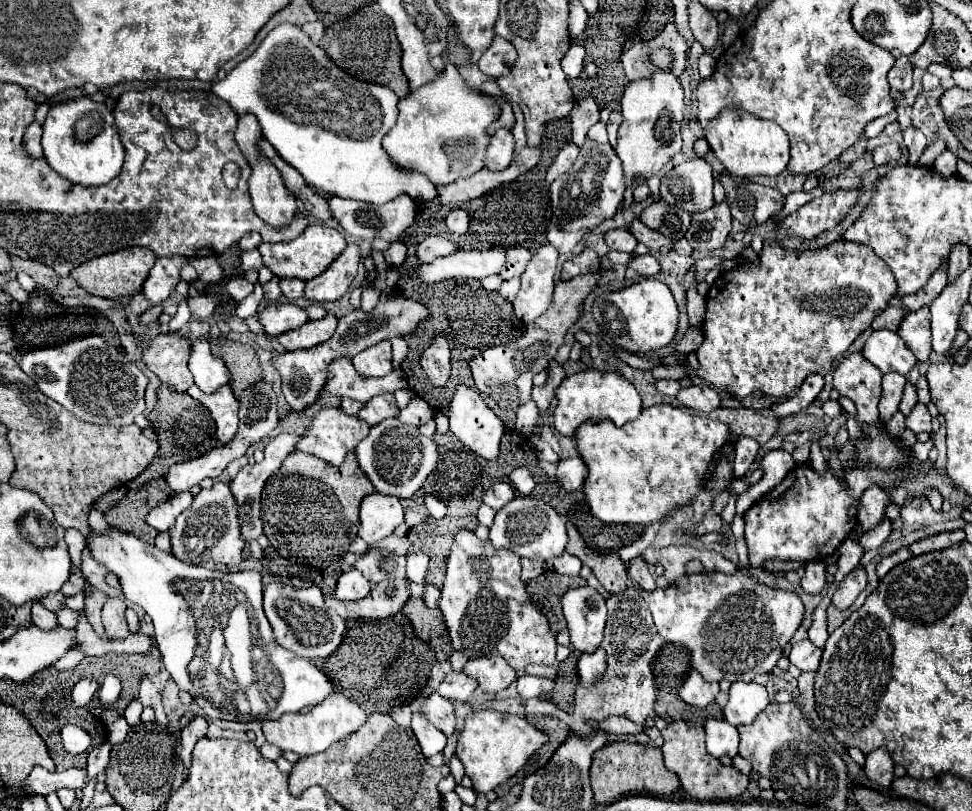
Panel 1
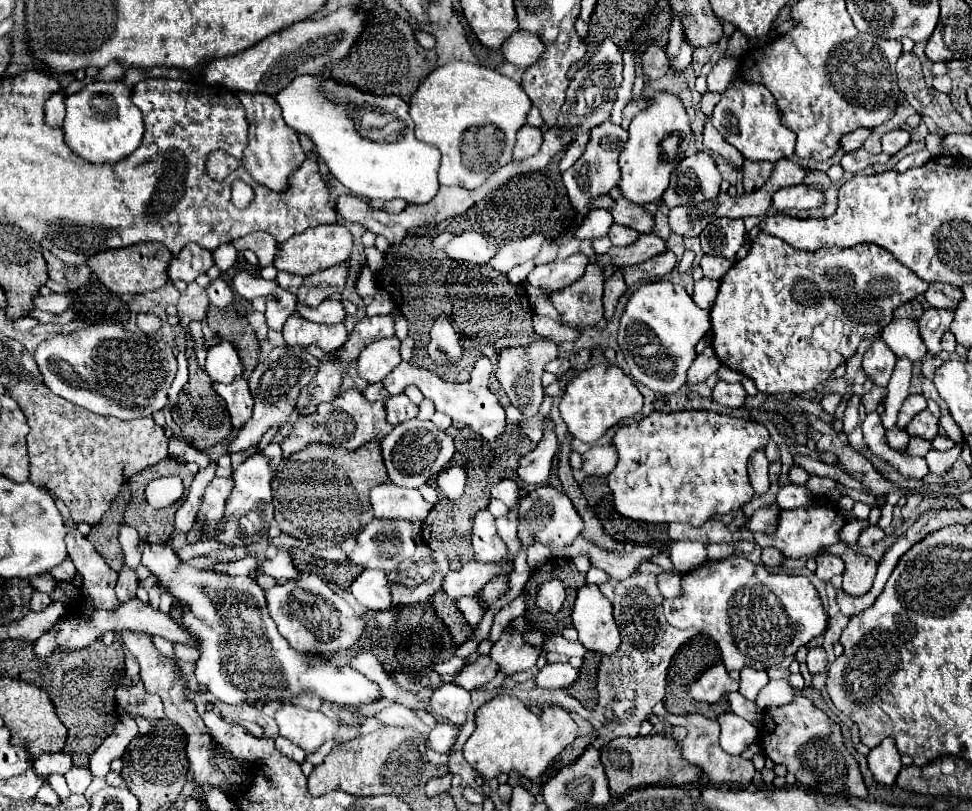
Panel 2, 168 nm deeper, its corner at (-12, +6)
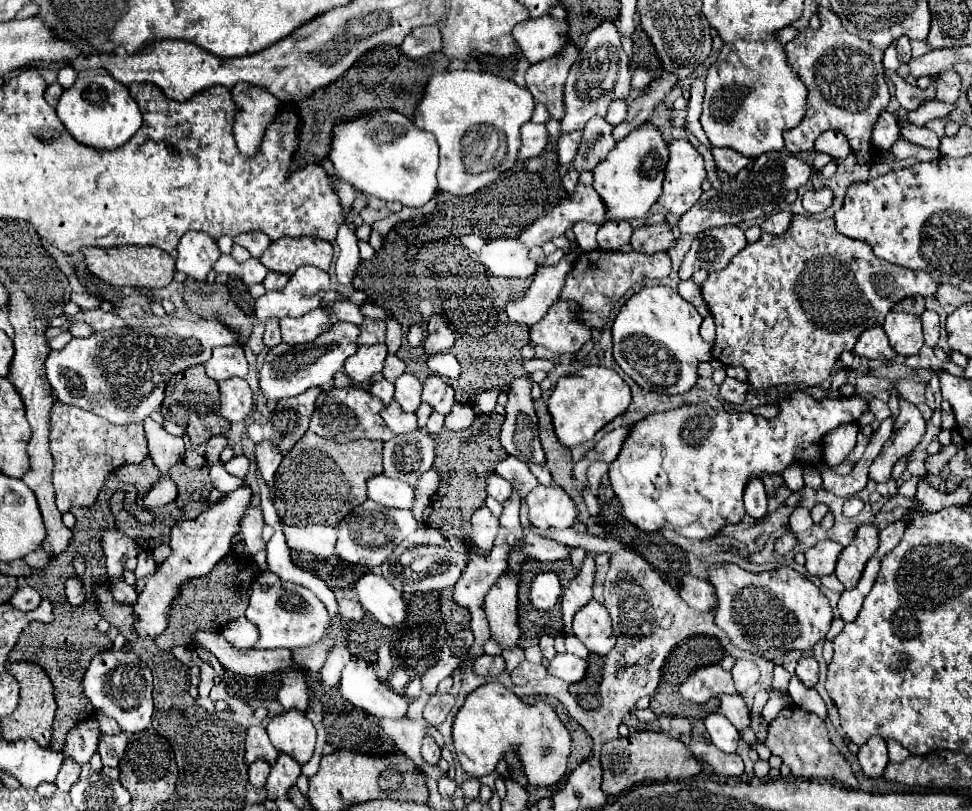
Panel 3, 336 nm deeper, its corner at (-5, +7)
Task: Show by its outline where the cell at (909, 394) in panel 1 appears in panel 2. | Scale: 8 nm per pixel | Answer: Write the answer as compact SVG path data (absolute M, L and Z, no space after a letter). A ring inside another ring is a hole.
M909 395L909 397L905 399L901 411L899 411L899 417L897 417L895 427L905 429L907 423L909 423L919 411L923 411L923 409L927 409L927 401L923 399L923 395Z

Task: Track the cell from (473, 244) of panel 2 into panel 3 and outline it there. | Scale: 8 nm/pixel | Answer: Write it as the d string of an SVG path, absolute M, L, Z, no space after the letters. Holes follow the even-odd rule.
M516 238L490 240L479 252L478 259L494 276L532 278L536 268Z

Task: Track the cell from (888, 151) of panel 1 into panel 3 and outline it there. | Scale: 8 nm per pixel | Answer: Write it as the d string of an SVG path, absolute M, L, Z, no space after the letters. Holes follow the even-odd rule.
M882 112L874 130L872 130L872 144L876 150L890 150L892 144L900 138L898 120L890 112Z

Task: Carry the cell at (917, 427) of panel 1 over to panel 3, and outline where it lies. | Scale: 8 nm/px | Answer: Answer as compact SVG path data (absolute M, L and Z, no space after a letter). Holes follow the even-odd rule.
M900 400L900 416L894 422L894 432L890 440L884 444L880 456L872 462L870 478L874 482L886 482L898 458L910 454L914 446L924 438L924 434L926 434L926 420L922 418L920 410L914 404Z

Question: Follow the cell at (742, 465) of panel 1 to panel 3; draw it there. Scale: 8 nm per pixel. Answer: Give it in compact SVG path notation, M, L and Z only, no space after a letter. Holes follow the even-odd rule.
M754 476L752 480L748 480L746 490L744 490L744 506L746 506L746 512L756 520L762 520L768 514L766 512L766 490L764 490L762 478Z

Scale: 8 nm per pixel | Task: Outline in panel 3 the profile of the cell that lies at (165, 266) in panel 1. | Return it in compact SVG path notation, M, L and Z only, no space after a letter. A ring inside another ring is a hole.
M186 232L176 248L176 270L194 280L204 280L218 256L220 250L210 236L204 236L202 232Z

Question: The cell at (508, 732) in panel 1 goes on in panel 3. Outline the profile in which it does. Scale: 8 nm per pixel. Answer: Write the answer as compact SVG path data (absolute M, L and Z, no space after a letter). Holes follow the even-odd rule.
M500 682L484 684L466 698L464 706L456 714L452 736L454 752L462 770L474 778L494 772L506 752L517 754L530 784L552 786L566 772L570 734L554 708L550 710L544 702L528 706Z

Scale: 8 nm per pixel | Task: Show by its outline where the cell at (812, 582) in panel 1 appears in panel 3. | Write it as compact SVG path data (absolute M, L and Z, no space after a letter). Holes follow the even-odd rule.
M818 542L816 546L812 546L810 550L806 550L806 570L812 576L826 576L832 574L836 568L836 560L840 554L842 546L838 542Z

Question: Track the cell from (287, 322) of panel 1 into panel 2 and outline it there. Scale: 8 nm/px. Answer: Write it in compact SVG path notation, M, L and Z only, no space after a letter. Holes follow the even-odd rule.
M327 299L323 301L319 307L315 309L307 309L303 305L297 307L297 313L309 321L317 321L317 323L327 323L327 325L335 325L335 323L343 323L347 313L345 313L345 307L341 305L341 301L333 301L333 299Z

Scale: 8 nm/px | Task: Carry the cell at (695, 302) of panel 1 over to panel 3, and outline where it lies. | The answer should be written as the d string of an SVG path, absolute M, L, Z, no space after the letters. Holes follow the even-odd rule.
M724 226L724 228L708 228L694 238L688 254L680 266L680 278L690 280L690 276L704 268L708 272L720 270L728 266L732 256L746 246L744 232L738 226Z

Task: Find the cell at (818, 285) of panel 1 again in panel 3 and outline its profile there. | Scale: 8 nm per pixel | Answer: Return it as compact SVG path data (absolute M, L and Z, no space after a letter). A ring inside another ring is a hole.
M796 214L792 220L792 226L786 234L782 236L772 236L772 234L762 234L758 242L754 244L746 244L746 248L742 248L728 264L728 268L720 270L720 272L710 272L708 280L702 284L702 298L706 300L710 314L714 318L716 324L716 342L714 342L714 360L722 362L724 366L742 366L748 372L748 384L754 390L766 390L772 386L780 386L780 384L806 384L806 386L816 386L826 382L826 378L832 372L834 362L838 360L838 356L846 350L852 350L856 340L860 338L860 334L872 326L882 326L886 314L892 310L892 306L898 300L904 300L908 296L934 296L936 294L938 284L920 270L908 270L904 266L896 266L896 264L888 264L886 260L880 260L874 256L872 248L866 242L860 240L852 240L846 238L842 234L836 232L834 220L826 218L826 220L816 220L816 218L808 218L808 216L800 216Z

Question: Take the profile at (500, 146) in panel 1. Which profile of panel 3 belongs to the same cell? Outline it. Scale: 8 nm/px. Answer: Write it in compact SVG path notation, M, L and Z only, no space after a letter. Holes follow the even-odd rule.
M526 122L522 126L522 146L520 146L520 158L528 160L538 156L546 142L548 142L548 130L542 124L534 124L534 122Z

